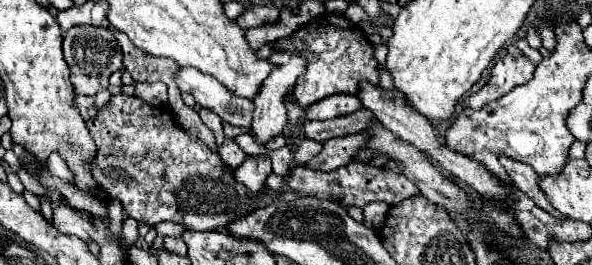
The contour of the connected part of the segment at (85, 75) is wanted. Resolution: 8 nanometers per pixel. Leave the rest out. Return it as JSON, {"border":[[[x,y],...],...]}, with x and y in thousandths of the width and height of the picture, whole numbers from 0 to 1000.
{"border":[[[150,91],[127,98],[110,121],[106,211],[120,257],[120,309],[127,325],[127,347],[140,362],[160,362],[164,347],[177,340],[184,325],[184,287],[208,257],[204,242],[208,196],[191,121],[184,106],[167,106],[167,98],[150,98]]]}

